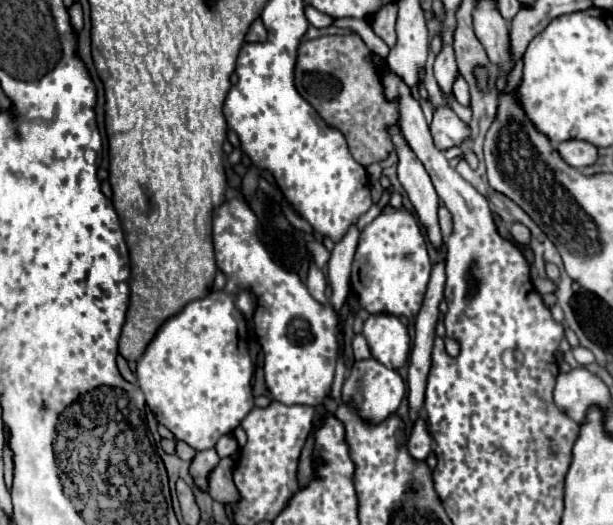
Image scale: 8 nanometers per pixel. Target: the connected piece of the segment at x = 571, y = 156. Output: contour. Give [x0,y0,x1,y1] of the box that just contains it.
[557,140,597,168]

